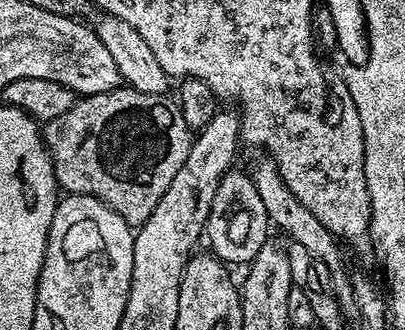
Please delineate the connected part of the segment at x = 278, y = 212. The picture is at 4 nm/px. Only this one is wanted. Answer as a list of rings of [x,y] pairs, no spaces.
[[[262,156],[262,159],[255,164],[254,170],[252,169],[252,177],[256,192],[260,192],[260,200],[264,200],[266,215],[270,218],[271,223],[277,229],[279,226],[287,234],[290,242],[299,242],[304,245],[313,256],[318,257],[328,266],[331,271],[331,288],[334,290],[339,304],[344,311],[353,311],[356,306],[354,284],[349,273],[346,275],[344,271],[338,270],[342,266],[342,254],[338,251],[334,235],[328,232],[328,228],[324,228],[324,224],[320,224],[320,220],[316,220],[316,216],[312,216],[312,212],[308,212],[308,208],[304,208],[304,204],[300,204],[300,200],[296,200],[296,196],[292,196],[292,192],[288,192],[288,186],[284,184],[280,172],[269,157]]]

